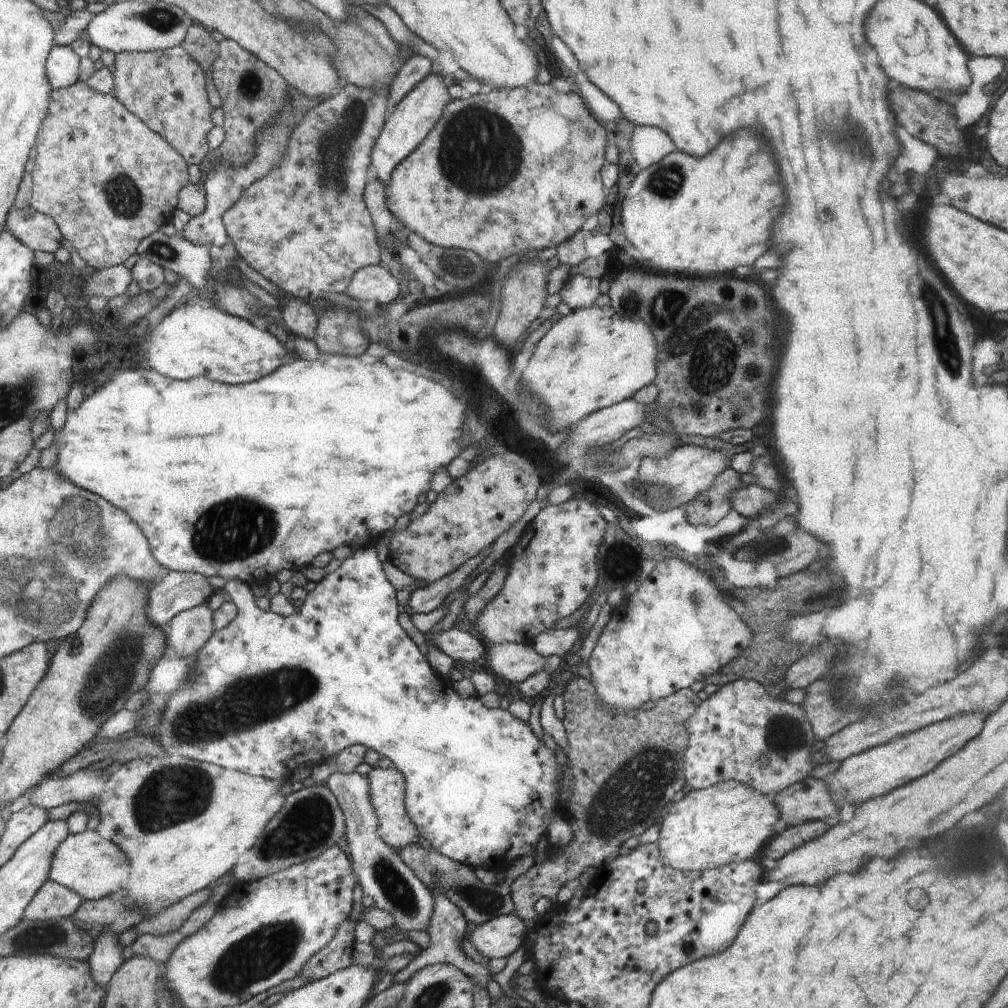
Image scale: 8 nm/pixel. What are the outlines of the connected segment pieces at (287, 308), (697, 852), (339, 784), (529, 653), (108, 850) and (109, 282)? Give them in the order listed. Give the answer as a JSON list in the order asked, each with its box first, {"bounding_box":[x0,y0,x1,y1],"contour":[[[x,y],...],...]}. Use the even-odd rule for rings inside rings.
[{"bounding_box":[280,299,319,338],"contour":[[[280,299],[280,311],[288,328],[294,336],[314,338],[319,326],[319,318],[315,315],[315,306],[300,299]]]},{"bounding_box":[656,781,778,872],"contour":[[[725,781],[706,789],[686,789],[686,796],[672,806],[660,824],[660,838],[656,844],[663,864],[681,872],[720,868],[754,856],[761,861],[758,852],[772,836],[772,824],[778,820],[778,810],[770,798],[735,781]]]},{"bounding_box":[327,771,435,933],"contour":[[[336,771],[327,782],[327,788],[334,794],[345,819],[345,835],[352,855],[351,864],[359,877],[359,888],[363,894],[370,896],[379,910],[391,913],[393,926],[402,933],[429,932],[435,912],[435,898],[431,890],[403,864],[398,852],[379,838],[379,821],[376,819],[375,809],[371,806],[367,776],[361,776],[356,771],[351,774]]]},{"bounding_box":[486,643,562,683],"contour":[[[495,643],[494,646],[488,648],[486,652],[487,663],[492,670],[502,678],[510,682],[523,683],[525,679],[535,675],[539,671],[545,671],[550,676],[560,668],[562,660],[557,655],[542,657],[532,648],[526,644],[515,643]]]},{"bounding_box":[51,830,131,900],"contour":[[[98,830],[71,834],[56,852],[51,879],[75,892],[86,900],[104,899],[116,890],[126,887],[131,876],[131,866],[127,855],[114,842],[103,838]]]},{"bounding_box":[82,264,134,300],"contour":[[[126,264],[96,270],[94,276],[85,282],[82,294],[88,299],[103,296],[114,300],[118,296],[124,296],[134,280],[133,270]]]}]

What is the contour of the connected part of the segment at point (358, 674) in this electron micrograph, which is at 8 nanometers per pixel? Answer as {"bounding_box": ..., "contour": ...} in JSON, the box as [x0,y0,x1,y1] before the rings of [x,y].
{"bounding_box":[156,548,563,872],"contour":[[[360,548],[342,561],[332,573],[328,573],[316,588],[309,592],[300,611],[293,616],[277,616],[274,612],[265,612],[258,608],[252,587],[239,581],[230,581],[224,587],[229,600],[238,608],[239,613],[228,629],[216,632],[208,645],[198,653],[199,670],[191,686],[177,693],[169,703],[169,708],[161,715],[159,732],[156,734],[162,740],[163,746],[169,755],[181,755],[213,763],[254,777],[266,779],[290,779],[305,775],[310,767],[319,765],[331,757],[340,755],[347,747],[361,745],[373,748],[381,756],[392,762],[397,772],[402,773],[406,782],[404,803],[407,816],[414,822],[419,835],[427,840],[439,854],[466,864],[474,870],[479,868],[494,869],[496,872],[507,870],[515,860],[536,852],[536,845],[541,839],[548,841],[548,827],[554,815],[563,815],[561,803],[553,804],[556,796],[556,756],[552,748],[536,732],[531,730],[528,723],[524,723],[512,716],[512,712],[503,709],[488,709],[481,698],[474,696],[464,700],[460,692],[456,692],[456,684],[448,677],[441,676],[430,667],[428,656],[424,656],[424,648],[412,640],[412,632],[404,628],[404,613],[407,607],[400,604],[401,587],[396,587],[388,581],[384,564],[378,560],[377,551],[373,548]]]}

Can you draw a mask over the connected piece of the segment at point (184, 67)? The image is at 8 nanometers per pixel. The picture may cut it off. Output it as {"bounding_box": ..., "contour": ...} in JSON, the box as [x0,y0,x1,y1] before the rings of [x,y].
{"bounding_box":[112,45,214,165],"contour":[[[181,45],[158,51],[125,51],[117,56],[114,67],[115,90],[112,95],[117,97],[132,113],[147,122],[155,132],[161,133],[171,144],[187,158],[189,164],[200,165],[210,154],[208,134],[214,128],[212,112],[214,108],[209,96],[207,73]]]}

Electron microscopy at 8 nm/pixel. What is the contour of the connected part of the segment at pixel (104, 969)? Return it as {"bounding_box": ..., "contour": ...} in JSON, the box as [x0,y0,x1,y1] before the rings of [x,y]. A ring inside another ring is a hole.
{"bounding_box":[91,933,125,988],"contour":[[[107,933],[96,940],[95,954],[91,959],[93,978],[103,988],[108,988],[120,968],[125,964],[123,949],[117,933]]]}

